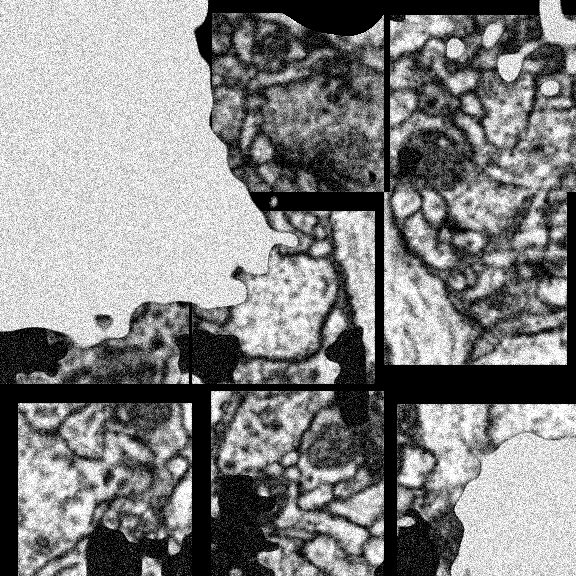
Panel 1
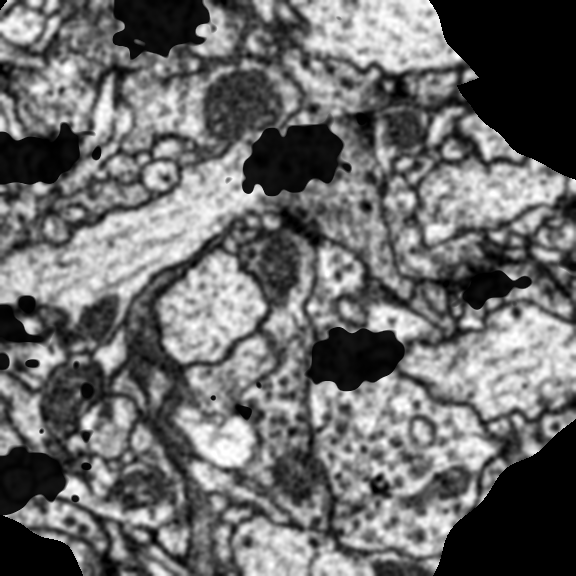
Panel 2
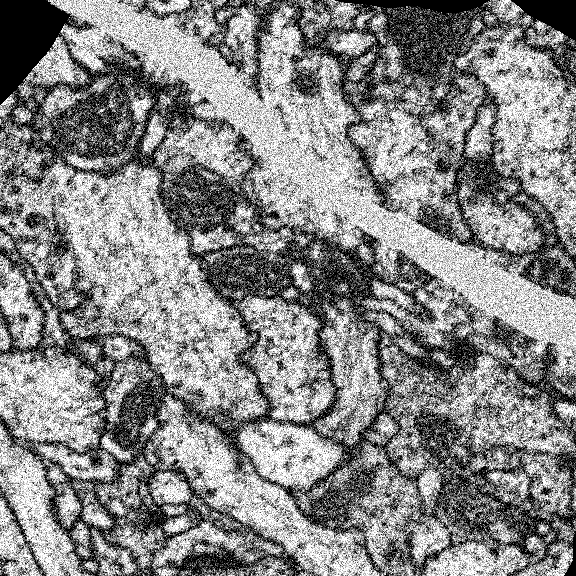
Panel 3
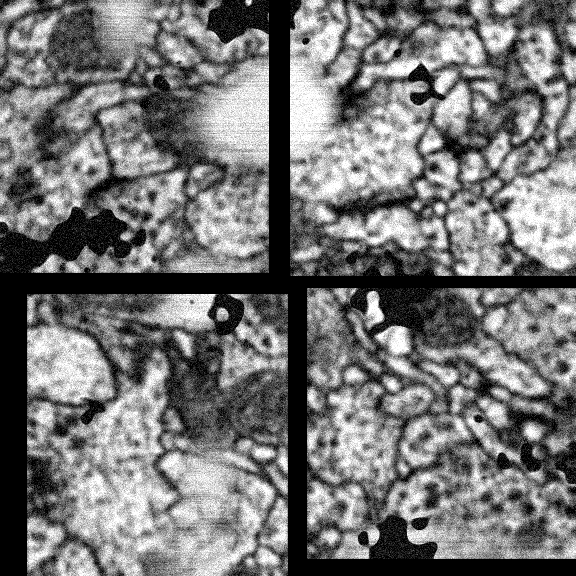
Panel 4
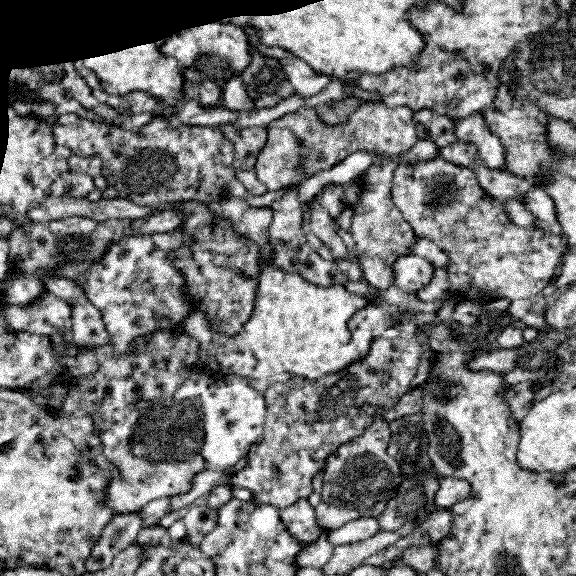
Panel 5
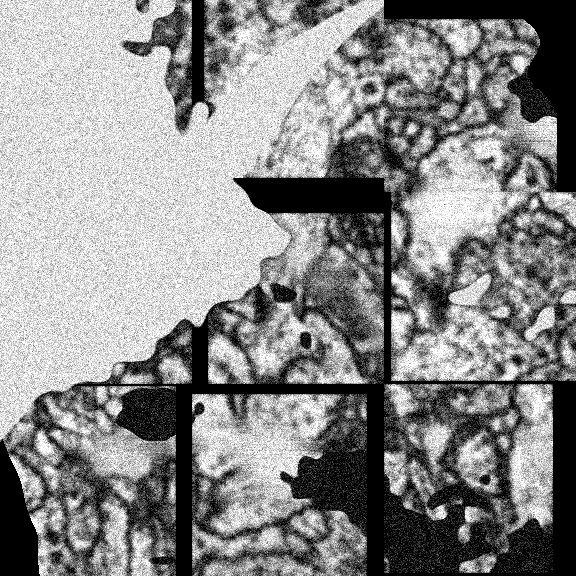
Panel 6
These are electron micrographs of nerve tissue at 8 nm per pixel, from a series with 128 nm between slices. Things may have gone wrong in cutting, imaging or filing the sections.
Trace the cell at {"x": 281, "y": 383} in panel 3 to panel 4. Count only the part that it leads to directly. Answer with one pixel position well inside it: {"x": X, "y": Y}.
{"x": 563, "y": 218}

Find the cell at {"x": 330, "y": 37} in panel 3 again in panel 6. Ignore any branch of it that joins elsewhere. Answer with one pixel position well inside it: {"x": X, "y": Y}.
{"x": 557, "y": 199}

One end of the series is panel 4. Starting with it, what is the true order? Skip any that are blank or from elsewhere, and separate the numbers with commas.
4, 5, 1, 2, 6, 3

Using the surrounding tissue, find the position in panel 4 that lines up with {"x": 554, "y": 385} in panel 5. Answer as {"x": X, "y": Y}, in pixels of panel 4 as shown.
{"x": 62, "y": 318}

